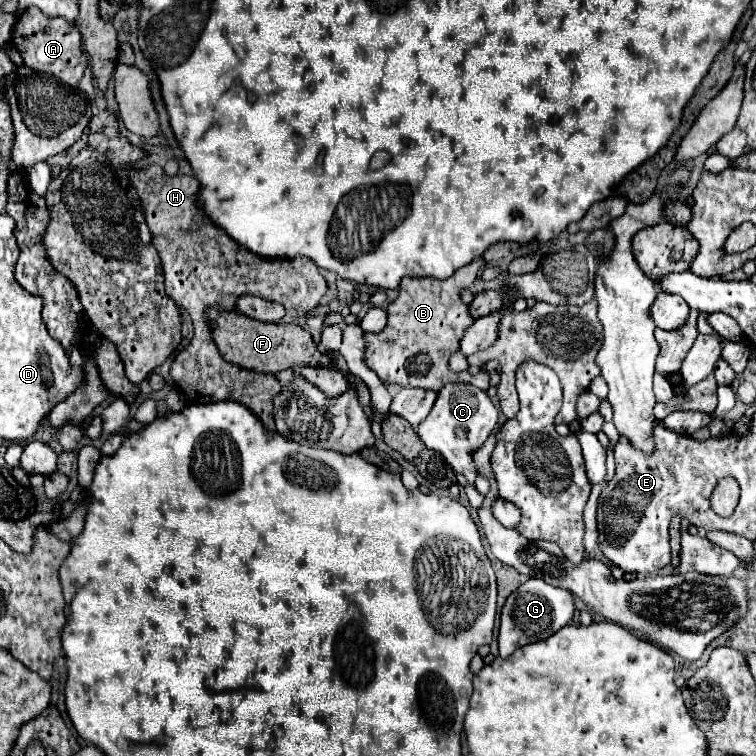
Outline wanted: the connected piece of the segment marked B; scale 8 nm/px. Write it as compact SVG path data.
M476 258L464 268L456 270L450 278L406 278L400 284L398 298L386 308L388 324L382 332L364 334L366 350L364 362L370 370L378 374L384 384L398 386L418 386L440 390L448 382L470 382L474 384L476 376L470 372L452 372L448 368L450 356L460 350L460 340L466 328L474 322L468 312L468 306L460 300L460 290L468 288L478 270L484 266L484 258Z

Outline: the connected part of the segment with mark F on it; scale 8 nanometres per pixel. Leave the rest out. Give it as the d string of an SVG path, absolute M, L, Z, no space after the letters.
M210 310L208 320L214 330L214 342L218 344L220 354L234 362L236 366L254 370L254 372L270 372L276 374L286 368L304 368L304 366L334 366L332 358L318 350L318 346L312 340L312 334L296 324L264 324L258 320L252 320L240 312L222 312L222 310Z

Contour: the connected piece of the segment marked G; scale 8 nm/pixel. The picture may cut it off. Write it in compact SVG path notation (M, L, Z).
M530 578L528 582L524 582L518 590L514 590L508 596L508 600L502 608L500 636L498 636L500 656L508 658L520 646L550 638L562 626L566 626L572 620L572 616L574 616L574 600L572 600L570 592L566 592L564 588L550 586L544 580Z

